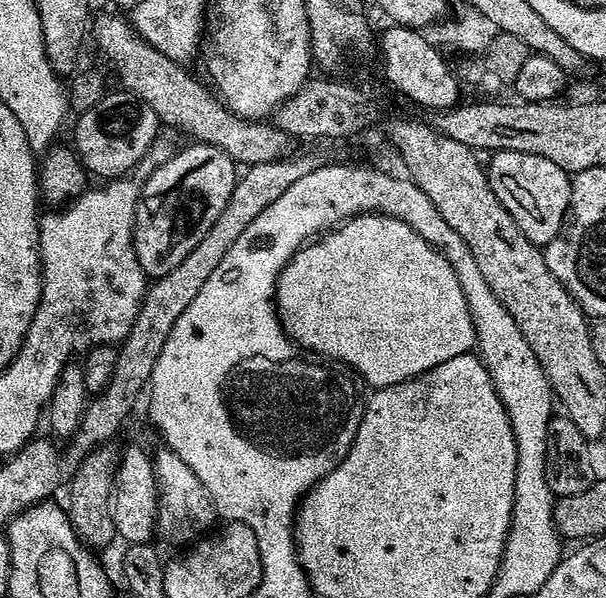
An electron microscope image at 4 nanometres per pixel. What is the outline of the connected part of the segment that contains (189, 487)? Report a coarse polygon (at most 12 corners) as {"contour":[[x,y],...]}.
{"contour":[[154,453],[158,539],[190,545],[216,527],[201,478]]}

